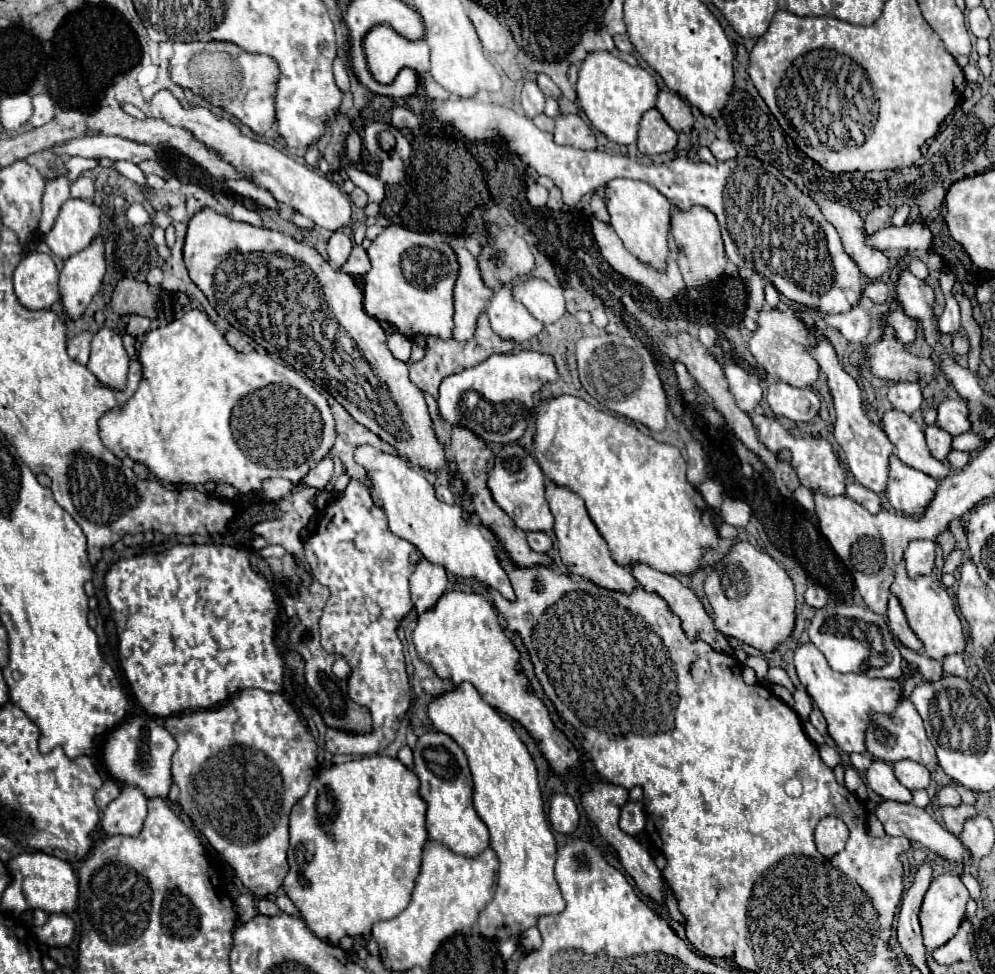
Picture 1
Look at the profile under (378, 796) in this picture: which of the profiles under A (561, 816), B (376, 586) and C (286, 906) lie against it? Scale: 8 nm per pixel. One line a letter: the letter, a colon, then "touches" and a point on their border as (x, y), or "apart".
A: apart
B: touches (363, 755)
C: touches (291, 901)

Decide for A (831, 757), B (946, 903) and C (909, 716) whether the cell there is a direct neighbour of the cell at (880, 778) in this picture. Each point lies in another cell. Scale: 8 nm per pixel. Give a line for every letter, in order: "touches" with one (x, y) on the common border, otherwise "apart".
A: apart
B: apart
C: touches (881, 760)

